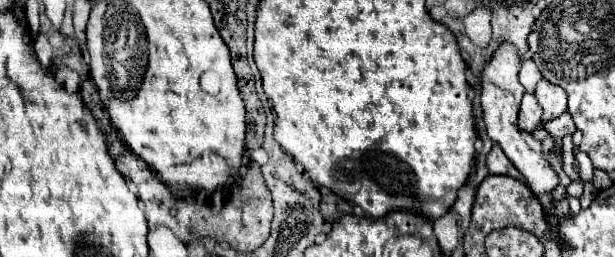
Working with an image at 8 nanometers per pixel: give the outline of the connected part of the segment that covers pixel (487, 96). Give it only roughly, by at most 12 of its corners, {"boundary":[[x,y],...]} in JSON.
{"boundary":[[512,42],[480,72],[488,136],[526,176],[554,220],[548,192],[558,176],[538,140],[516,126],[524,86],[522,58]]}

